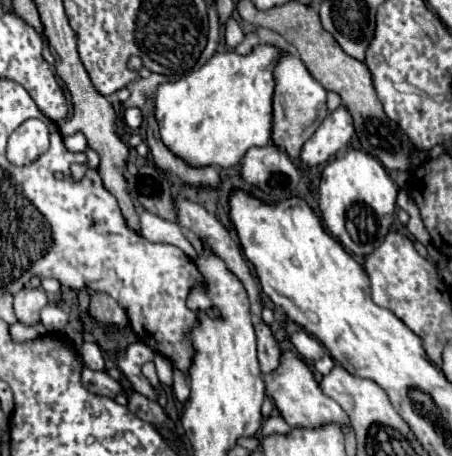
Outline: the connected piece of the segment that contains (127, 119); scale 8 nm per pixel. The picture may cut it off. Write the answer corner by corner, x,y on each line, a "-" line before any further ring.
126,109
124,113
124,123
130,127
130,129
138,129
140,123
142,123
142,111
140,109

